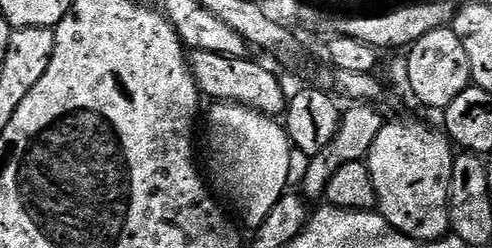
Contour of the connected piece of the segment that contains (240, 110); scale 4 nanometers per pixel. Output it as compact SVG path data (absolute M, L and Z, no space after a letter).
M220 100L214 101L210 106L213 106L209 110L209 150L213 153L213 159L209 162L209 170L213 173L212 185L216 187L219 194L219 189L221 189L220 197L226 203L234 202L241 209L242 219L240 218L240 221L242 223L245 221L249 228L255 228L263 224L263 220L267 220L271 208L275 208L282 194L286 193L287 170L291 161L289 135L285 133L284 125L276 117L260 114L258 110Z

